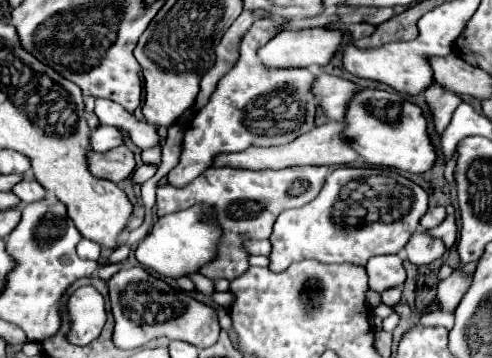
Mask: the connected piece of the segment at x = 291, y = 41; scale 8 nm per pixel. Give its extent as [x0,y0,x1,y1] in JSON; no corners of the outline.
[259,29,341,69]

